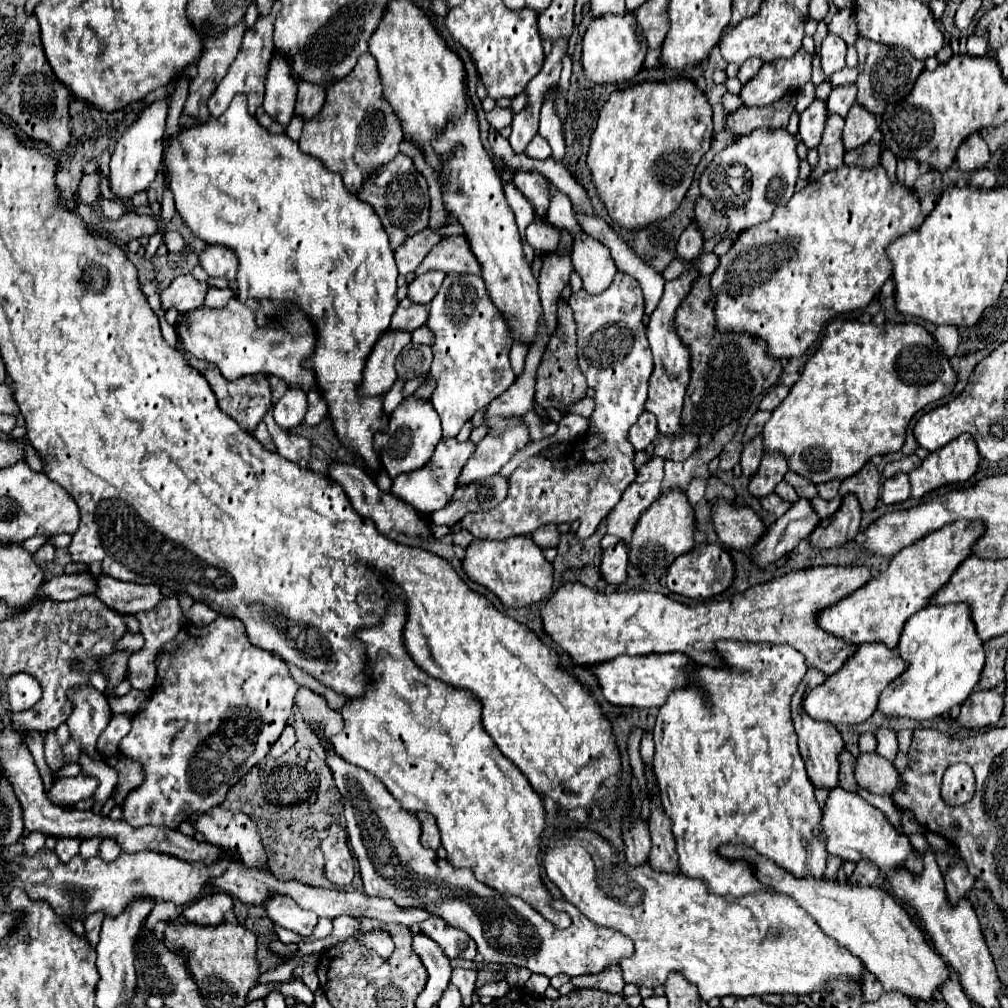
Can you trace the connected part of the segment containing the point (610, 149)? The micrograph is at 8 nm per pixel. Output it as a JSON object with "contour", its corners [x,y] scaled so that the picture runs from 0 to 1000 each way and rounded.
{"contour":[[[685,78],[637,82],[627,88],[607,92],[595,110],[581,154],[581,164],[591,184],[591,191],[605,217],[621,229],[633,229],[635,225],[643,225],[643,221],[651,221],[651,217],[661,217],[679,197],[690,164],[702,150],[704,140],[706,106],[698,92],[692,90]]]}

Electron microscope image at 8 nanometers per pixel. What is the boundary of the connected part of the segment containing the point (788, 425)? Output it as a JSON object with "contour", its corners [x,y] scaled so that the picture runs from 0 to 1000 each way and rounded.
{"contour":[[[829,316],[819,324],[819,334],[800,358],[794,376],[782,394],[766,408],[756,434],[760,447],[772,447],[788,467],[806,479],[839,475],[855,465],[865,451],[891,447],[899,434],[899,422],[919,402],[940,392],[948,382],[948,370],[942,356],[929,342],[927,334],[909,320],[853,320],[847,316]]]}

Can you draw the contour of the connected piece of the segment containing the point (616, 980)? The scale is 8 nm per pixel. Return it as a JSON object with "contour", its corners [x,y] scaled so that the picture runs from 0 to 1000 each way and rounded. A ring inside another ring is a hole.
{"contour":[[[605,957],[601,959],[597,965],[593,967],[579,967],[579,969],[567,969],[565,975],[571,981],[593,981],[599,985],[617,985],[619,981],[619,971],[617,971],[617,963],[615,957]]]}

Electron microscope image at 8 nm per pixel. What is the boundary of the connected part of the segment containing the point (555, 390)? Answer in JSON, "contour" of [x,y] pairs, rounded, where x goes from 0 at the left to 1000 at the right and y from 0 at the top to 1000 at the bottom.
{"contour":[[[558,295],[554,297],[554,324],[548,330],[544,338],[544,346],[538,352],[536,364],[534,364],[534,374],[532,374],[532,400],[536,404],[552,404],[562,412],[562,406],[565,400],[573,398],[581,390],[581,376],[577,368],[573,366],[571,360],[571,322],[567,316],[567,307],[563,299]]]}

